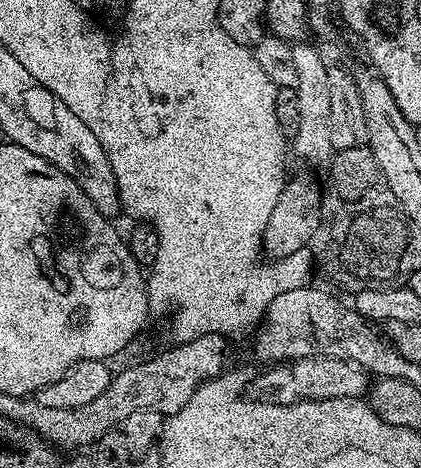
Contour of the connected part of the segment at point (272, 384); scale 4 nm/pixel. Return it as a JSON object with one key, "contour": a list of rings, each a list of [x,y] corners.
{"contour":[[[302,356],[292,360],[282,361],[280,364],[273,364],[270,370],[265,370],[253,383],[248,383],[247,394],[250,399],[267,402],[269,404],[279,404],[286,406],[287,404],[295,404],[296,402],[310,402],[311,400],[335,400],[336,398],[361,398],[362,395],[370,389],[371,375],[369,371],[364,370],[359,364],[355,364],[351,360],[339,360],[328,356],[316,356],[317,358],[309,358],[313,356]]]}

